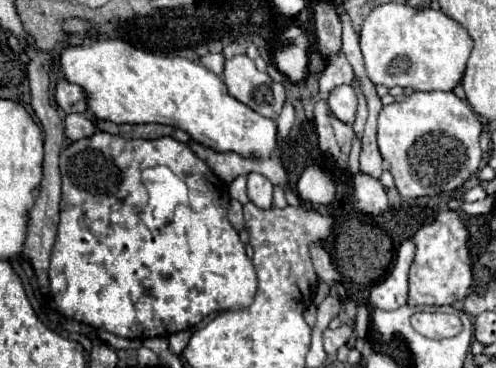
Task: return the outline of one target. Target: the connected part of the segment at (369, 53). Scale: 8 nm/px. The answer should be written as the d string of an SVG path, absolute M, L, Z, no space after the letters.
M401 3L377 5L361 29L365 69L375 85L413 87L417 91L451 91L465 71L473 43L467 31L447 15L433 9L415 9Z

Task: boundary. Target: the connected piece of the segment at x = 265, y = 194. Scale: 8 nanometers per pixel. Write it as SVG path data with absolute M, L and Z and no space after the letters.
M249 173L247 177L247 195L251 203L255 203L259 209L271 209L273 207L273 187L271 181L259 173Z

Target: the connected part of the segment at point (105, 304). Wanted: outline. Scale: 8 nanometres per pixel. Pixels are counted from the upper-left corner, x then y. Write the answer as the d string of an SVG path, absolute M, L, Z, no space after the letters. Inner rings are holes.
M95 131L93 137L85 137L79 139L75 143L71 143L63 155L61 155L61 177L63 177L63 201L61 201L61 221L59 221L59 229L57 229L57 241L53 247L53 255L51 255L51 269L49 269L49 281L51 281L51 297L53 297L53 305L63 311L63 315L67 315L69 319L81 321L81 323L89 323L95 325L103 331L115 333L119 337L127 337L127 339L149 339L149 337L169 337L177 331L189 329L191 325L199 323L201 317L209 317L211 313L219 313L219 311L241 311L245 307L249 307L249 303L253 303L255 293L257 293L257 273L253 267L253 261L247 259L245 253L245 245L239 239L239 233L231 227L229 219L227 219L227 207L229 207L229 191L227 185L213 175L211 167L199 159L185 143L173 139L173 137L159 137L159 139L125 139L121 135L109 135L105 131ZM165 165L169 167L177 177L181 177L187 187L189 187L189 203L187 207L183 207L183 217L173 217L171 223L167 223L165 227L161 227L159 233L151 233L145 223L141 225L141 217L137 219L137 211L131 205L131 191L137 189L143 181L141 181L141 171L147 167L159 167Z

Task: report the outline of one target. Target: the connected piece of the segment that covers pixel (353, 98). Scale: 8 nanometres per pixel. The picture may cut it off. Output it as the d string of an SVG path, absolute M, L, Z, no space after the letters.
M339 85L331 91L327 105L329 111L333 111L333 115L337 115L337 119L341 119L343 123L353 123L355 115L357 115L357 95L355 89L351 85Z

